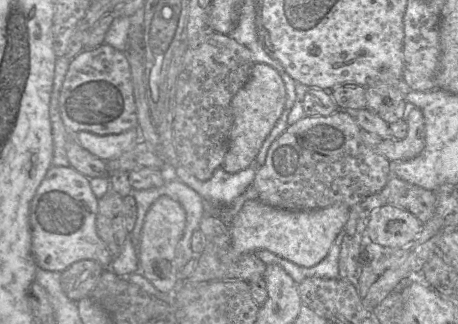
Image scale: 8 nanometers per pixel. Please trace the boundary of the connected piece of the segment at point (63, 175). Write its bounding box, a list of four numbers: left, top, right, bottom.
[29,165,113,273]

